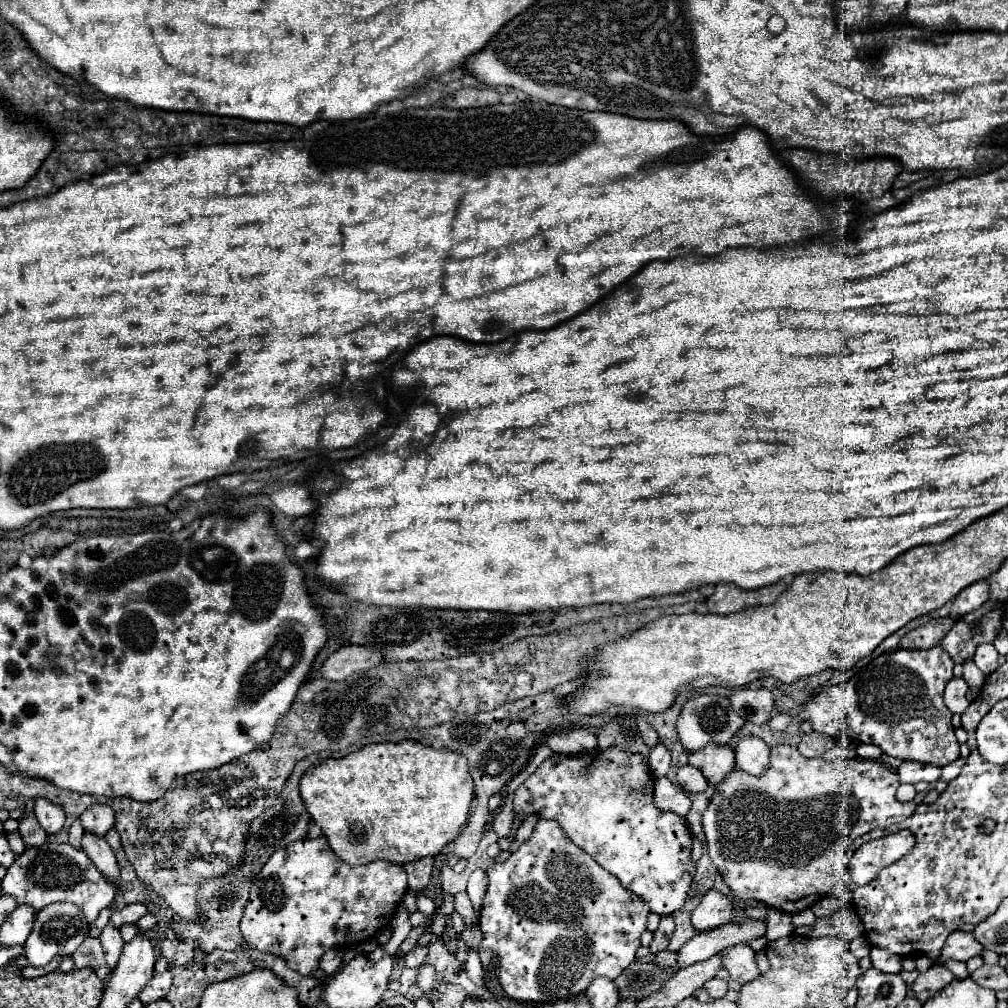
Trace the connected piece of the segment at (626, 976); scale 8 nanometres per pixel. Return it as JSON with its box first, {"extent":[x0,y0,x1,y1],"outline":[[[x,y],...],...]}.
{"extent":[616,961,674,1001],"outline":[[[634,961],[618,979],[616,987],[620,989],[620,997],[632,997],[634,1001],[644,999],[646,995],[656,993],[674,973],[664,971],[654,963],[640,963]]]}

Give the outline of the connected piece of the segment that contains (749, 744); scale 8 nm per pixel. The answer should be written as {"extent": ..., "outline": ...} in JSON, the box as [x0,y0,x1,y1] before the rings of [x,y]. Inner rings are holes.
{"extent":[734,737,770,775],"outline":[[[742,737],[740,743],[734,749],[736,753],[736,765],[750,773],[750,775],[762,775],[768,771],[770,765],[770,747],[760,737]]]}

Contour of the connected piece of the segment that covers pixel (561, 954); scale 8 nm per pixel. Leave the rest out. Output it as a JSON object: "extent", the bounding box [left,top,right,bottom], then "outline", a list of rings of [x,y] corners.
{"extent":[478,821,650,1003],"outline":[[[538,821],[534,827],[534,833],[530,835],[528,841],[524,841],[504,863],[492,863],[488,869],[488,891],[482,903],[482,911],[480,911],[480,931],[482,931],[482,941],[478,947],[480,959],[484,967],[492,967],[492,959],[498,959],[498,967],[496,967],[496,975],[500,979],[500,985],[504,987],[506,995],[512,997],[514,1001],[522,1001],[522,1003],[548,1003],[548,1001],[558,1001],[558,999],[570,999],[576,997],[580,993],[586,991],[586,987],[596,979],[596,977],[608,977],[608,979],[616,979],[632,961],[636,955],[636,949],[640,947],[640,935],[646,931],[646,917],[650,913],[648,905],[636,897],[634,893],[626,891],[620,881],[608,873],[606,869],[602,869],[584,849],[580,849],[578,845],[574,845],[564,829],[556,823],[556,821]]]}

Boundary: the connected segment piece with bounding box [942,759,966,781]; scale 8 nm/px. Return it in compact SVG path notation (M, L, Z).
M956 759L954 763L942 767L942 779L944 779L944 781L952 781L954 777L958 777L958 773L962 771L962 769L960 769L962 763L966 763L966 761L964 761L964 759Z

